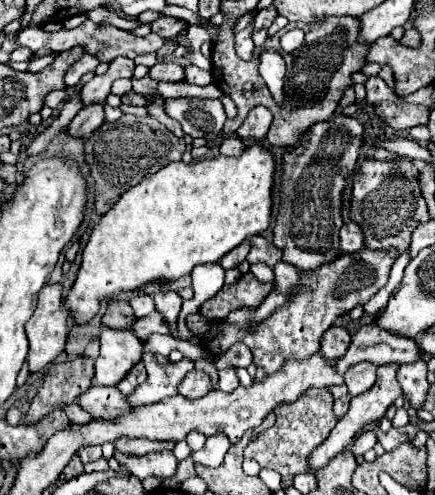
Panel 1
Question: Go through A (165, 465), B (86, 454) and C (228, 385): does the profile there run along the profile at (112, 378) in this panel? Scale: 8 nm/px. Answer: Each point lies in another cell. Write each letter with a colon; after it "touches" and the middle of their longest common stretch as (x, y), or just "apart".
A: apart
B: apart
C: apart

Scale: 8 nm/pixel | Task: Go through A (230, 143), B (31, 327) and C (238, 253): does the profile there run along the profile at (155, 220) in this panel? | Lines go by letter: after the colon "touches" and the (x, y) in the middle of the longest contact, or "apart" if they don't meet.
A: touches (233, 155)
B: touches (66, 306)
C: touches (231, 249)

